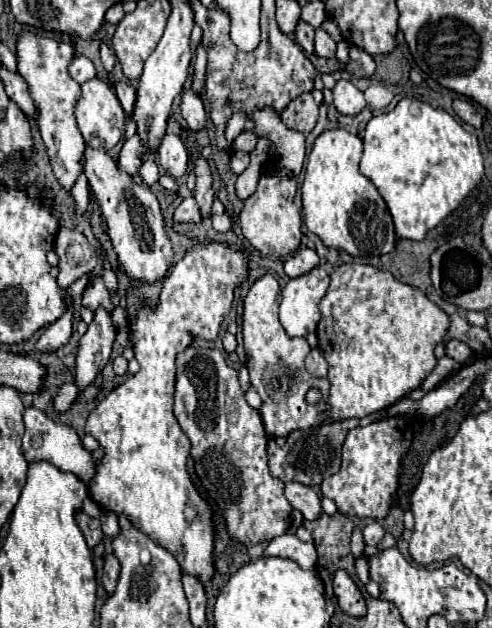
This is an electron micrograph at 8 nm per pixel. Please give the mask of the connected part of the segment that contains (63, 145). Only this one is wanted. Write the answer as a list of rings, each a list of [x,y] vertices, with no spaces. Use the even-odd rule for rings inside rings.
[[[17,33],[17,67],[19,75],[29,83],[29,91],[39,109],[37,127],[45,141],[53,173],[65,189],[71,189],[81,173],[79,159],[85,151],[85,139],[75,121],[75,103],[79,101],[79,83],[71,79],[67,67],[73,59],[73,43],[39,37],[35,33]]]

